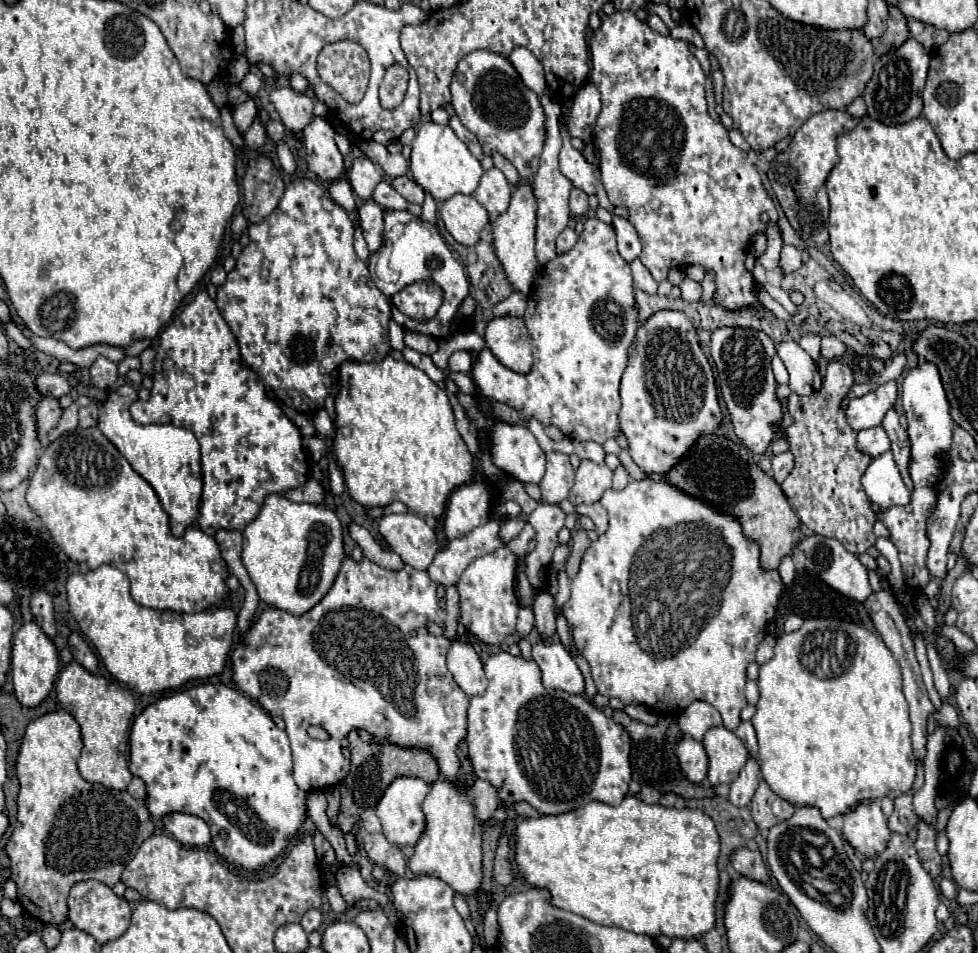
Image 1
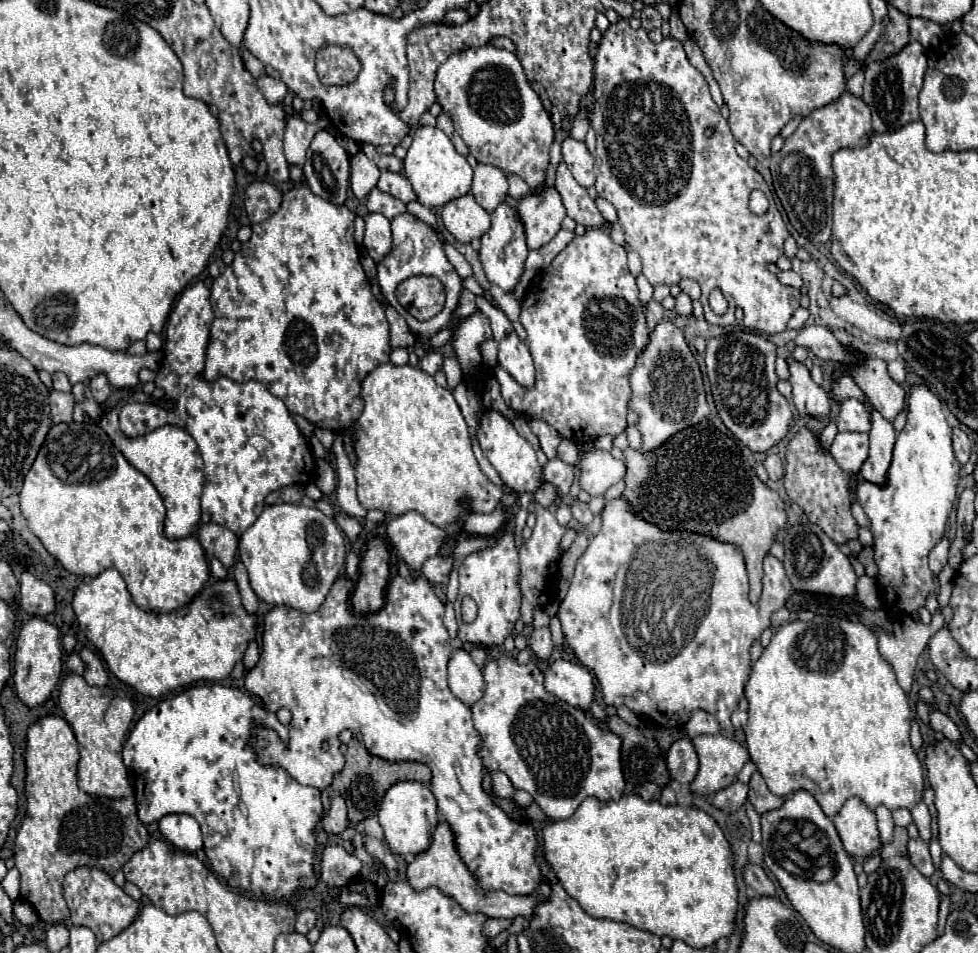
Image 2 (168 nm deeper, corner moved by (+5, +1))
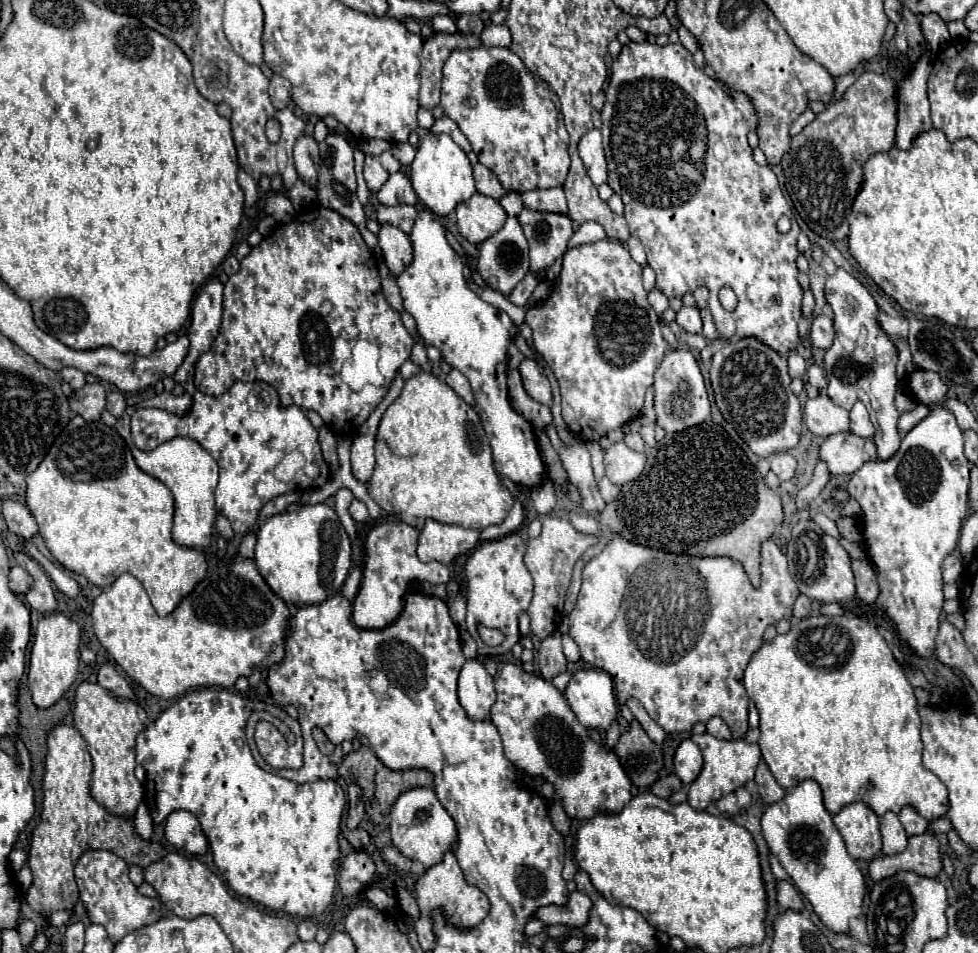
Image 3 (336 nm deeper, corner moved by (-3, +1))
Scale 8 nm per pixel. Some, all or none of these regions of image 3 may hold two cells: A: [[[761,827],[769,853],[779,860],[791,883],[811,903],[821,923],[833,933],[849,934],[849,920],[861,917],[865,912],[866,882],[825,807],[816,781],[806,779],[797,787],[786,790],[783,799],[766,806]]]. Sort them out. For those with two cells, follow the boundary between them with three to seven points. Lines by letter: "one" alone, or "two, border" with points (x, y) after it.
A: one

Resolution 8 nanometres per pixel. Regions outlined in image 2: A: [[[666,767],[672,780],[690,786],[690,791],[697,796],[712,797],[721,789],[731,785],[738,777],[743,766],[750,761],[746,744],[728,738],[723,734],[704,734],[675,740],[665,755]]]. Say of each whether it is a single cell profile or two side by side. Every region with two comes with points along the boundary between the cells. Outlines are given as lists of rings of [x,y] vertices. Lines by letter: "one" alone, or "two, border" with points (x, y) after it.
A: two, border (691, 738), (690, 742), (698, 759), (698, 768), (690, 785)

